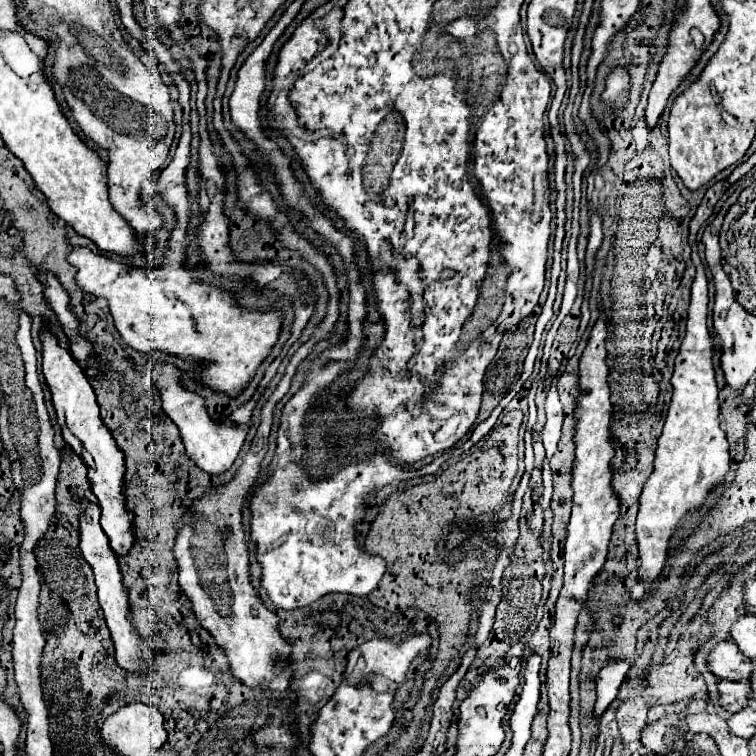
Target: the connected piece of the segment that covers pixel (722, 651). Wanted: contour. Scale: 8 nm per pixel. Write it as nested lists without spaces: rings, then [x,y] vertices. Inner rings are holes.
[[[719,642],[709,654],[709,668],[717,678],[723,680],[749,680],[755,672],[755,662],[745,658],[735,642]]]

